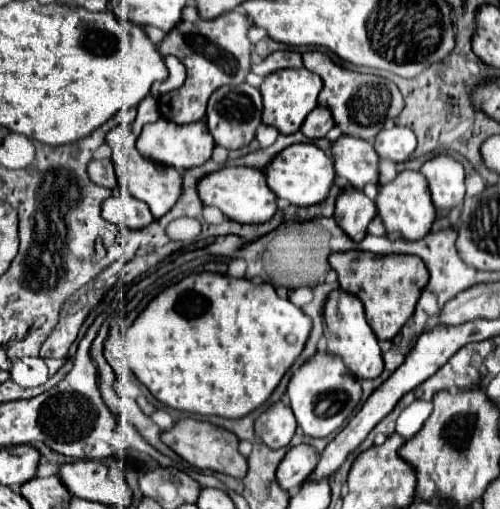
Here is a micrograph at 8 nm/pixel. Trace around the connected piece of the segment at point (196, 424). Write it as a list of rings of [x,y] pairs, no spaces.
[[[181,418],[175,422],[171,430],[161,432],[161,442],[167,444],[175,454],[179,454],[183,460],[187,460],[191,466],[197,466],[201,470],[213,470],[213,472],[223,472],[235,478],[243,478],[247,470],[247,460],[245,456],[239,454],[237,450],[237,436],[225,428],[213,426],[211,422],[205,420],[193,420],[193,418]]]

